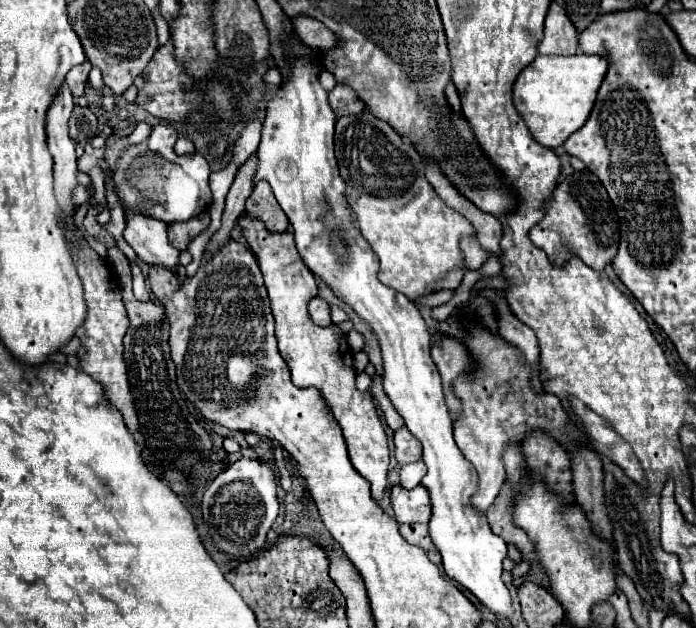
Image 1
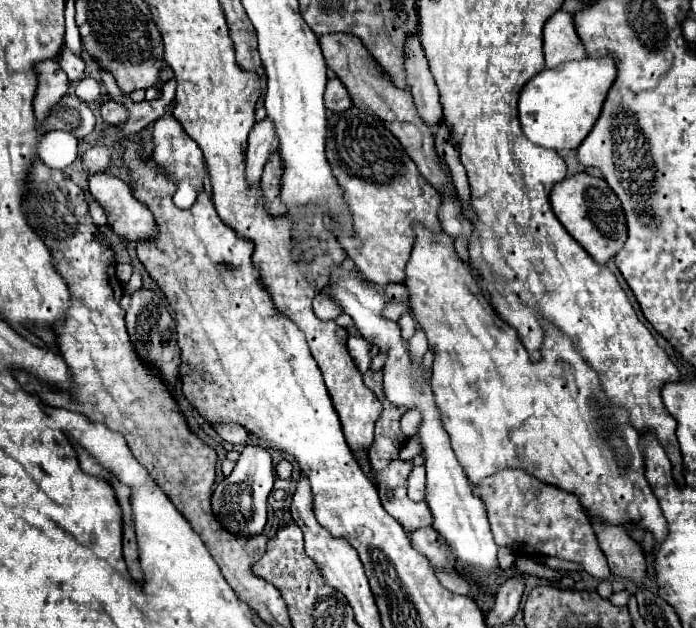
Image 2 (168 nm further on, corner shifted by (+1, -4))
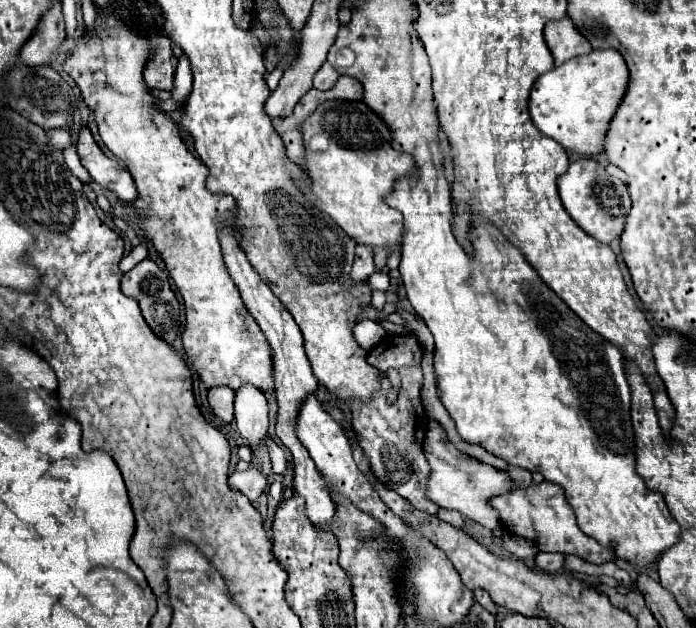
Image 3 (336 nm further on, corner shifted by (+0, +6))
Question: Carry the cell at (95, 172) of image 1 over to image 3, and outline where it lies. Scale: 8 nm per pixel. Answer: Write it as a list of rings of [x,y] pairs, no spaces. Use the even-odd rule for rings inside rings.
[[[144,259],[140,261],[132,271],[122,275],[122,293],[128,297],[134,297],[142,309],[142,315],[146,319],[146,323],[150,325],[150,329],[162,337],[166,343],[172,343],[178,335],[178,325],[180,325],[180,305],[178,299],[168,283],[168,275],[166,271],[162,271],[152,259]]]

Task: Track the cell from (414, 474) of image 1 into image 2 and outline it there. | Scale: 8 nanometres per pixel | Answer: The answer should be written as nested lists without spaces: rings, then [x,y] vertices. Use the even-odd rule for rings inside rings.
[[[413,467],[407,479],[407,495],[413,501],[423,501],[425,499],[425,469],[423,467]]]

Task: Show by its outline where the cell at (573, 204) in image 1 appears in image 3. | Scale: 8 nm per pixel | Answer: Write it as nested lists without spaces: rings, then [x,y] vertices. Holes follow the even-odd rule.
[[[590,157],[574,161],[568,171],[558,179],[560,199],[570,217],[600,243],[610,243],[622,235],[626,213],[630,211],[630,197],[624,183],[606,173],[606,169]]]

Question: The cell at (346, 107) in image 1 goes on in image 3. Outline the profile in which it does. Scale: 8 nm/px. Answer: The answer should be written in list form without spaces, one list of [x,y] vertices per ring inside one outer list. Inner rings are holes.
[[[326,61],[326,63],[318,69],[318,73],[314,75],[314,89],[326,91],[326,89],[334,87],[336,81],[338,81],[338,73],[336,73],[336,69]]]

